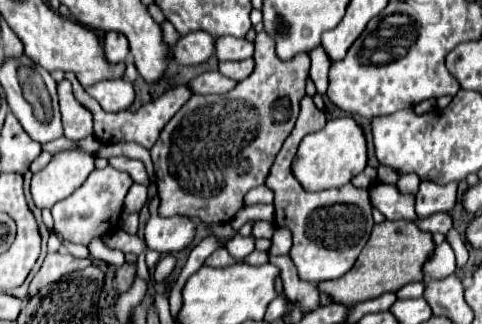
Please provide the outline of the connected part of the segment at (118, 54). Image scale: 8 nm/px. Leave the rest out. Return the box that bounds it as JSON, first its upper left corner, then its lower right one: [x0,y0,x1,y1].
[104,34,128,64]

